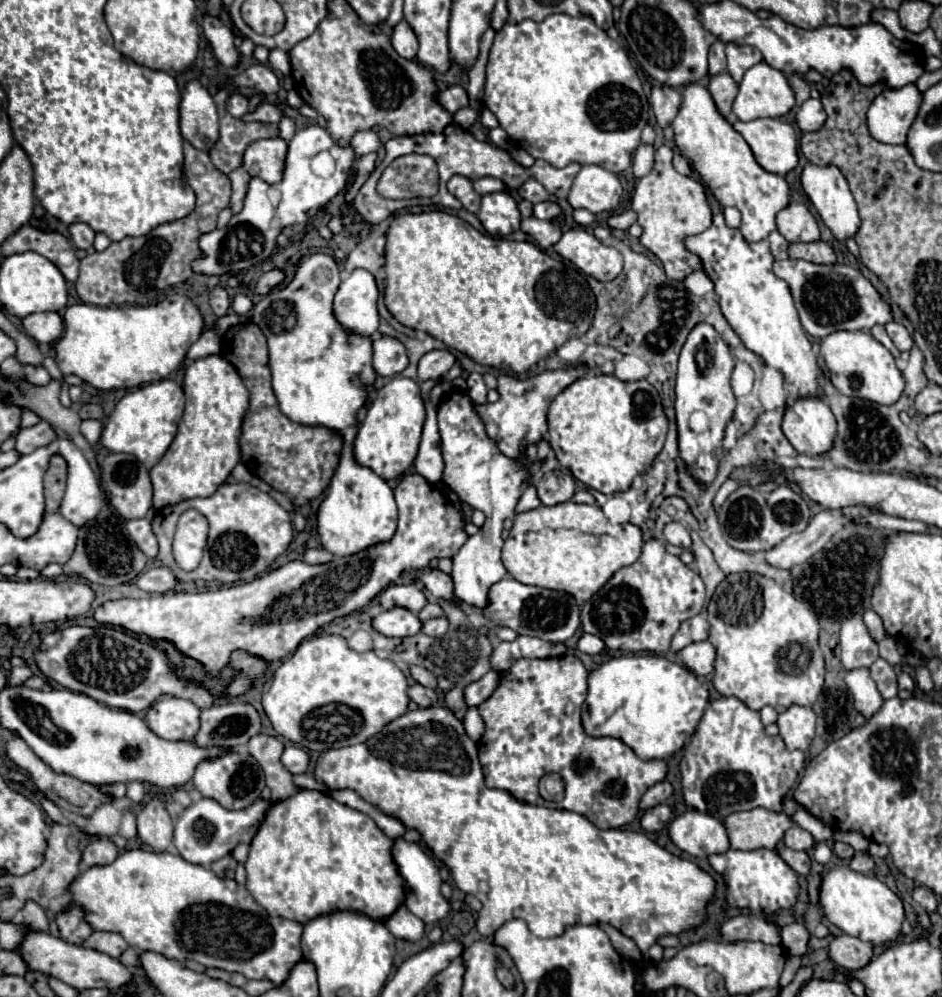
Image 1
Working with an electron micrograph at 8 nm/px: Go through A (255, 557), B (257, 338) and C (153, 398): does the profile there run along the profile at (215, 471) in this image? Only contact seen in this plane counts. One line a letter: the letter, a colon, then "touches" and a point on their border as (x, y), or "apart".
A: touches (195, 497)
B: touches (248, 400)
C: touches (177, 426)

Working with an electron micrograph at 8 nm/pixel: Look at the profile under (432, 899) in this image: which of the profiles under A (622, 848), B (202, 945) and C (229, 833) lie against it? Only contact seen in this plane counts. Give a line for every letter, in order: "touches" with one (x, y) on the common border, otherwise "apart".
A: touches (429, 852)
B: apart
C: apart

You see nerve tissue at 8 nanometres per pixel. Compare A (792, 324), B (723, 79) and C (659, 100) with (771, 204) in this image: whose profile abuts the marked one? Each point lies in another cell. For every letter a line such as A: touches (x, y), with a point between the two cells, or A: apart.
A: touches (747, 240)
B: touches (714, 102)
C: touches (678, 107)

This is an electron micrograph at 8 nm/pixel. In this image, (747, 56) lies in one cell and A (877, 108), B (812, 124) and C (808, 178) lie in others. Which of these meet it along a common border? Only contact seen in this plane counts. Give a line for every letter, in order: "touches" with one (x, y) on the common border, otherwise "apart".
A: apart
B: apart
C: apart

